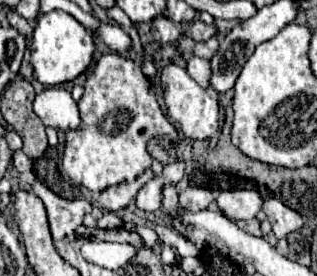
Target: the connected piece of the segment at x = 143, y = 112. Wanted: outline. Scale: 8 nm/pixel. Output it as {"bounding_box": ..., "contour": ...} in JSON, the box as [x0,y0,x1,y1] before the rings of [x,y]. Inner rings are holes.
{"bounding_box":[62,53,178,191],"contour":[[[106,53],[96,61],[96,67],[86,77],[84,95],[78,101],[82,123],[78,129],[70,129],[66,133],[62,165],[72,181],[88,187],[90,191],[104,191],[110,185],[132,181],[134,177],[144,173],[144,169],[148,169],[150,163],[154,161],[154,157],[146,149],[148,141],[158,139],[164,149],[170,149],[178,143],[178,129],[166,119],[150,87],[152,87],[150,79],[142,73],[140,65],[134,63],[130,57],[118,55],[118,53]]]}

